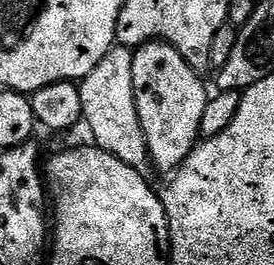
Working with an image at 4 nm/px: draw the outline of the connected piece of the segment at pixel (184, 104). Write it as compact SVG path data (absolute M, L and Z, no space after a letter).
M148 41L133 50L133 90L135 91L135 107L139 115L139 123L143 127L145 142L149 148L149 159L152 168L164 175L172 175L184 161L189 158L193 146L198 144L203 123L203 107L207 107L210 94L205 93L202 74L193 68L165 41Z

